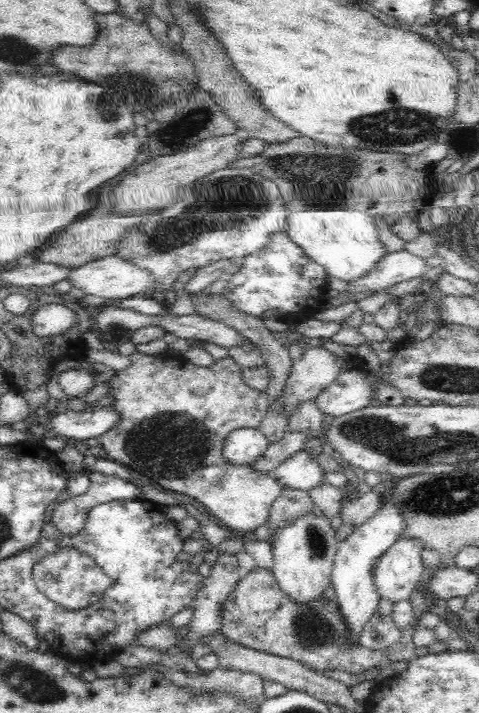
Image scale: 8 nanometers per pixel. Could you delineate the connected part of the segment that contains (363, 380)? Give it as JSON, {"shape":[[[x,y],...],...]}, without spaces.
{"shape":[[[365,370],[342,371],[314,400],[324,415],[337,418],[370,405],[373,392]]]}

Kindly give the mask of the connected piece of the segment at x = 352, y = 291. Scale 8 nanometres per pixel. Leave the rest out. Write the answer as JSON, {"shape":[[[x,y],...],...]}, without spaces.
{"shape":[[[406,250],[386,253],[365,275],[347,282],[348,296],[358,303],[398,282],[421,277],[430,269],[425,264],[424,258]]]}

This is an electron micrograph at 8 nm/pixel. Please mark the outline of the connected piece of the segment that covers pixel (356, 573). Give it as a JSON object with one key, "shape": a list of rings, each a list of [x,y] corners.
{"shape":[[[391,500],[383,501],[376,514],[366,520],[361,526],[352,531],[344,541],[339,542],[333,568],[331,582],[336,591],[337,607],[347,626],[349,640],[359,640],[364,624],[377,612],[378,602],[381,601],[374,586],[372,567],[377,560],[396,542],[406,530],[402,513]]]}

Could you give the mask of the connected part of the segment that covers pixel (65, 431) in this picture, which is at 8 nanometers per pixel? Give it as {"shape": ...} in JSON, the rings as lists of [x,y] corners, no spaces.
{"shape":[[[95,408],[88,412],[67,412],[56,414],[49,422],[52,429],[59,436],[62,434],[66,439],[86,442],[90,438],[100,438],[101,434],[112,430],[120,420],[120,415],[114,408]]]}

